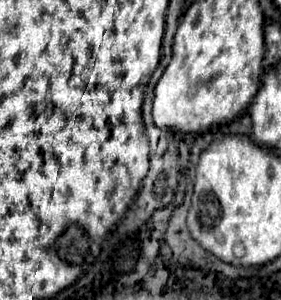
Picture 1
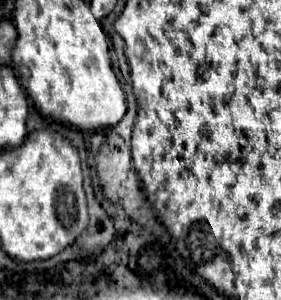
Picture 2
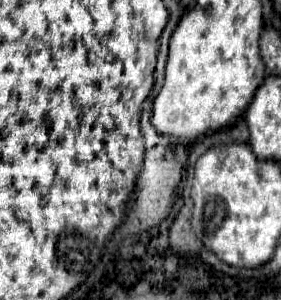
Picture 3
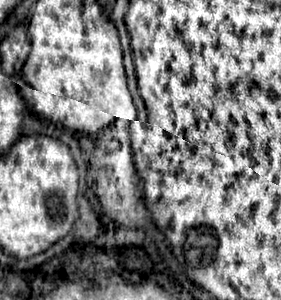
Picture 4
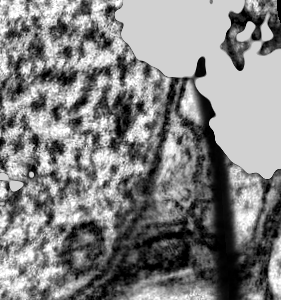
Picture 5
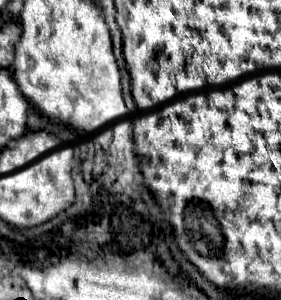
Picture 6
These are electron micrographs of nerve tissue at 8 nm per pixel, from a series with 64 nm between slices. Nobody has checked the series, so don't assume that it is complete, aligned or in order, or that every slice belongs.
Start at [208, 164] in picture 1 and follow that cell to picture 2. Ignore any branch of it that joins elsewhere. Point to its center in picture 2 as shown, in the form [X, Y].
[34, 195]

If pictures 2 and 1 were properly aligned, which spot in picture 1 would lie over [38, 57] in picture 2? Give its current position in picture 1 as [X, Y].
[240, 57]

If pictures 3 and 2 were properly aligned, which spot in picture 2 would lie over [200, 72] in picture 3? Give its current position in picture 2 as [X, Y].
[75, 60]

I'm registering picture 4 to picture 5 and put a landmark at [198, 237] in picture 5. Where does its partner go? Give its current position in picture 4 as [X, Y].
[101, 236]

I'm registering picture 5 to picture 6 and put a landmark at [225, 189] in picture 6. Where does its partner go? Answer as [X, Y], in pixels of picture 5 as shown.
[64, 207]

